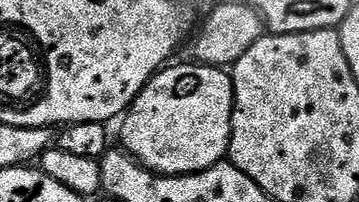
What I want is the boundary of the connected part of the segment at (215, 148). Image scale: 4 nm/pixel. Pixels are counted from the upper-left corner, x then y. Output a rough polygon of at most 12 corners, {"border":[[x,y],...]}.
{"border":[[172,65],[119,123],[155,174],[228,157],[232,75]]}

